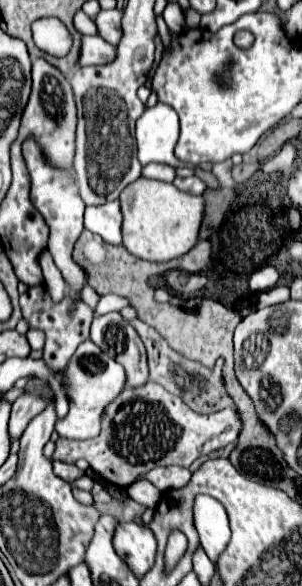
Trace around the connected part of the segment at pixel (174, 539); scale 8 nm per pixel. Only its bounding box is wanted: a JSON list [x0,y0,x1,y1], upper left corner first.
[165,529,187,569]

